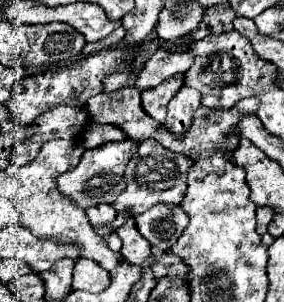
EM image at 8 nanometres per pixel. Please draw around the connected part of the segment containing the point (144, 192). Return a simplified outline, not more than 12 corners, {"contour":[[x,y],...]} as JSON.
{"contour":[[152,138],[126,166],[112,204],[134,218],[160,202],[180,204],[192,160]]}

